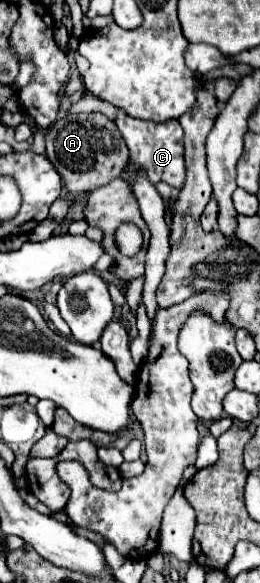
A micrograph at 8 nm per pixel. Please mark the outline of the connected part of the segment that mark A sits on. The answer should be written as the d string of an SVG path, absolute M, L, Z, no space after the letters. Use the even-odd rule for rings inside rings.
M92 113L88 117L76 117L72 121L56 121L50 129L44 131L46 137L46 157L50 163L56 167L60 173L66 189L68 189L68 199L66 201L54 201L50 207L50 215L30 233L32 241L44 241L50 235L54 235L56 227L64 221L70 203L74 201L76 193L88 193L98 187L104 187L112 179L116 179L126 163L128 163L128 147L122 141L120 131L116 129L114 121L110 121L102 113Z

